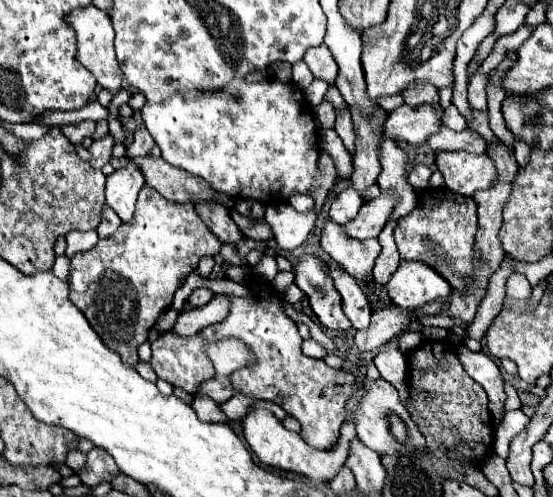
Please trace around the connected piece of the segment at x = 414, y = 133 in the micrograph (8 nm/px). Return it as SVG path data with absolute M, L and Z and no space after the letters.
M442 87L440 93L440 109L432 105L400 105L386 119L386 135L396 141L408 141L412 145L424 143L430 135L438 133L442 127L442 115L452 105L453 87Z

